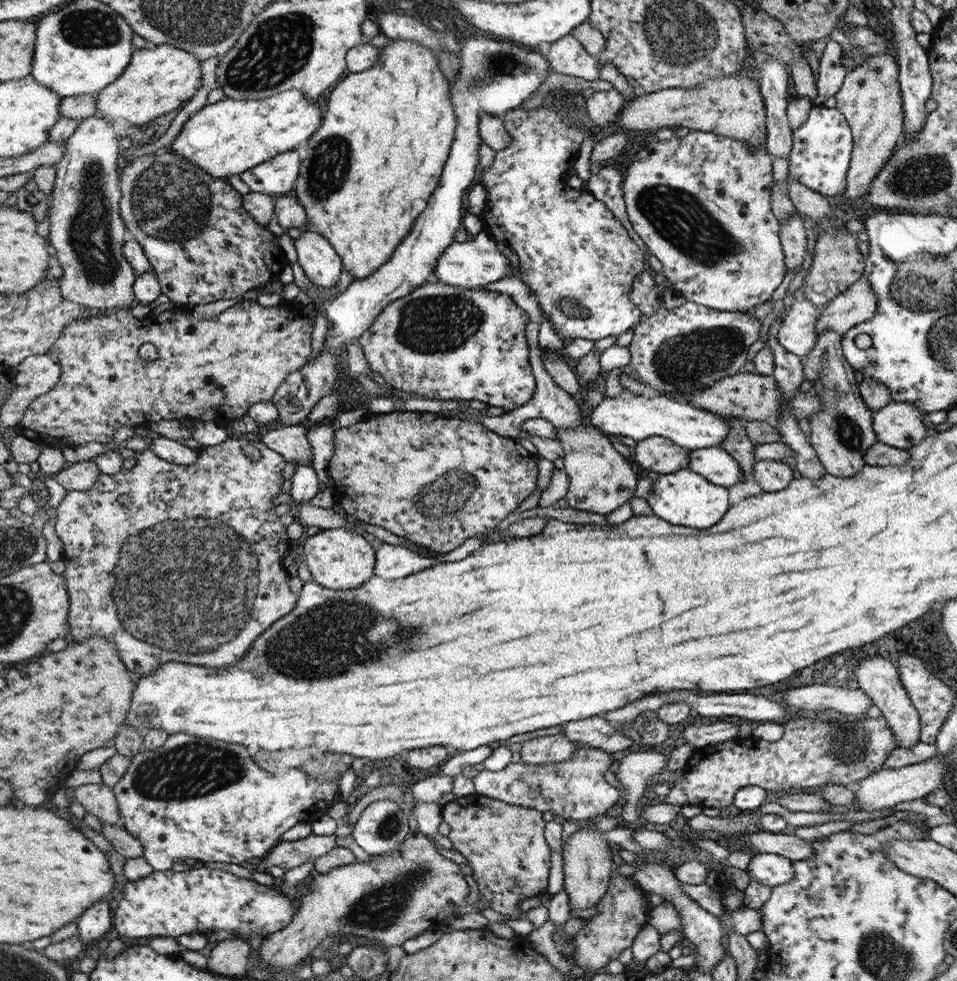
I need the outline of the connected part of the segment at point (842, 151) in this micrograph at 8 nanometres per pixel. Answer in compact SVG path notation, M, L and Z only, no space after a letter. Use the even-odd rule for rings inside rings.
M815 104L800 128L793 131L793 147L789 154L789 174L822 196L843 196L850 168L853 136L846 117L836 107Z

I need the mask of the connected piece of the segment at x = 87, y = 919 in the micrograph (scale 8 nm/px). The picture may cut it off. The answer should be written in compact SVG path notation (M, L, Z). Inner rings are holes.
M100 900L90 910L82 914L82 920L76 922L78 926L78 937L83 944L104 936L112 928L112 912L108 906L108 900Z

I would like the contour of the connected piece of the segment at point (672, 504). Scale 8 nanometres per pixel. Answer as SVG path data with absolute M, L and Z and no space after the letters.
M690 469L660 475L646 499L654 515L670 524L690 526L690 528L710 528L714 526L730 508L728 488L711 483L700 473Z

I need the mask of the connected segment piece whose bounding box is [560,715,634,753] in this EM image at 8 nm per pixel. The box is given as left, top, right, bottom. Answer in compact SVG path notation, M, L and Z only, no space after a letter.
M591 716L572 723L562 723L560 734L592 748L614 753L629 748L634 741L614 727L605 716Z

